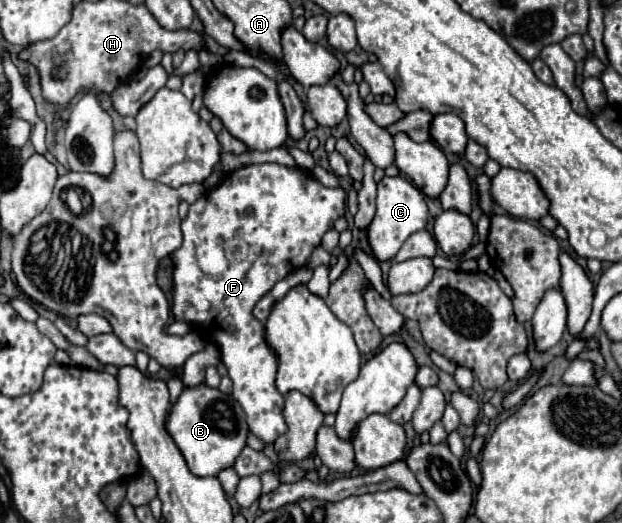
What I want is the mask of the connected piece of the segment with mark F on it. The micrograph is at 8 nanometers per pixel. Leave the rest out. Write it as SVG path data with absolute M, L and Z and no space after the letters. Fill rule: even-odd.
M281 163L247 165L229 173L215 189L201 195L189 205L187 217L181 221L183 245L171 253L173 261L173 305L175 321L189 323L209 343L215 343L221 361L233 381L233 397L247 415L249 429L263 443L273 443L287 431L283 417L285 397L275 387L277 355L265 345L261 321L255 319L253 307L267 295L273 285L285 279L291 271L307 265L311 251L319 247L323 235L333 229L333 223L345 215L345 191L341 187L323 187L317 177L311 177L299 167Z

